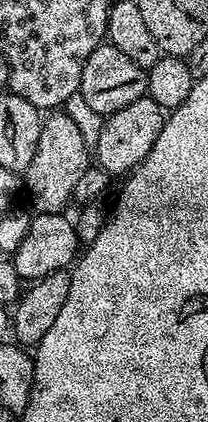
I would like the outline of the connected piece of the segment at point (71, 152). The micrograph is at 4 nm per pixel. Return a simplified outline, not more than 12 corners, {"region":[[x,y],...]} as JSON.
{"region":[[63,111],[23,174],[37,213],[68,210],[91,147]]}

